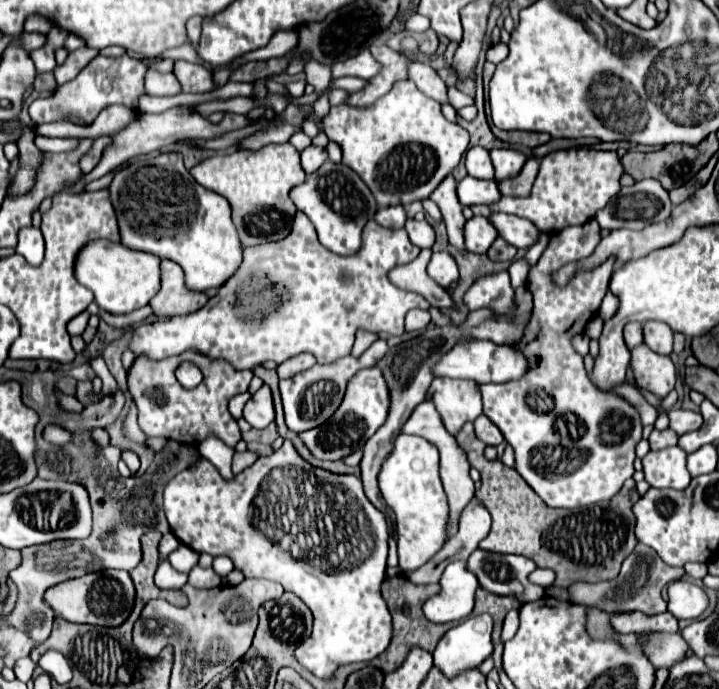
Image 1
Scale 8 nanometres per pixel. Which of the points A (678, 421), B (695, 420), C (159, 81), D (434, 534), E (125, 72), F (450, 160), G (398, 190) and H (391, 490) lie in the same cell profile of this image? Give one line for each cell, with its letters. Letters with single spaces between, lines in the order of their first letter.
A B
C
D H
E
F G

